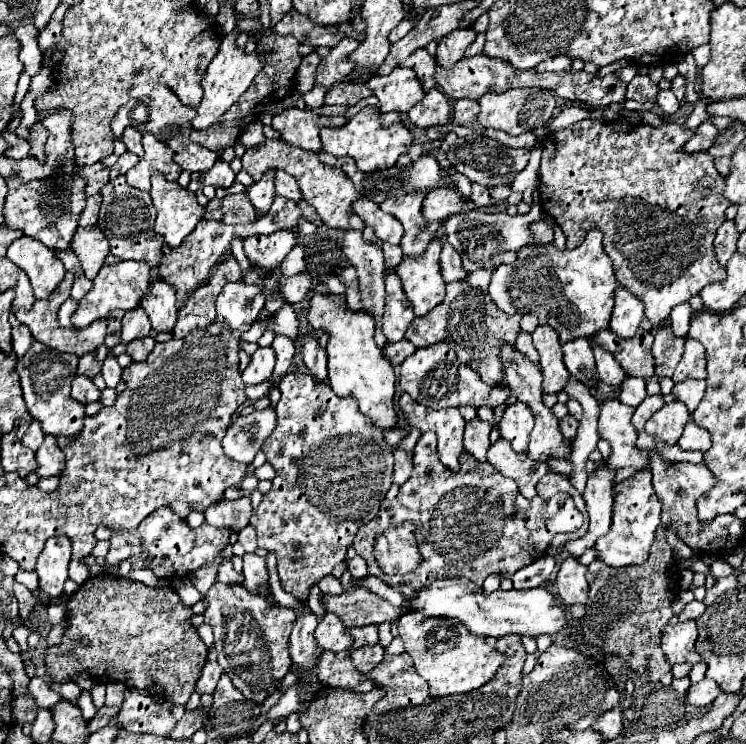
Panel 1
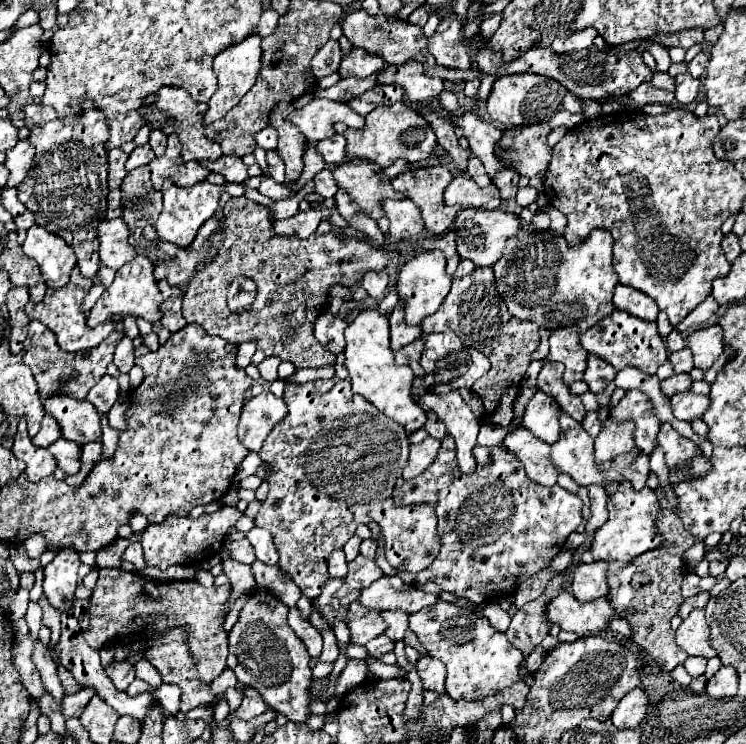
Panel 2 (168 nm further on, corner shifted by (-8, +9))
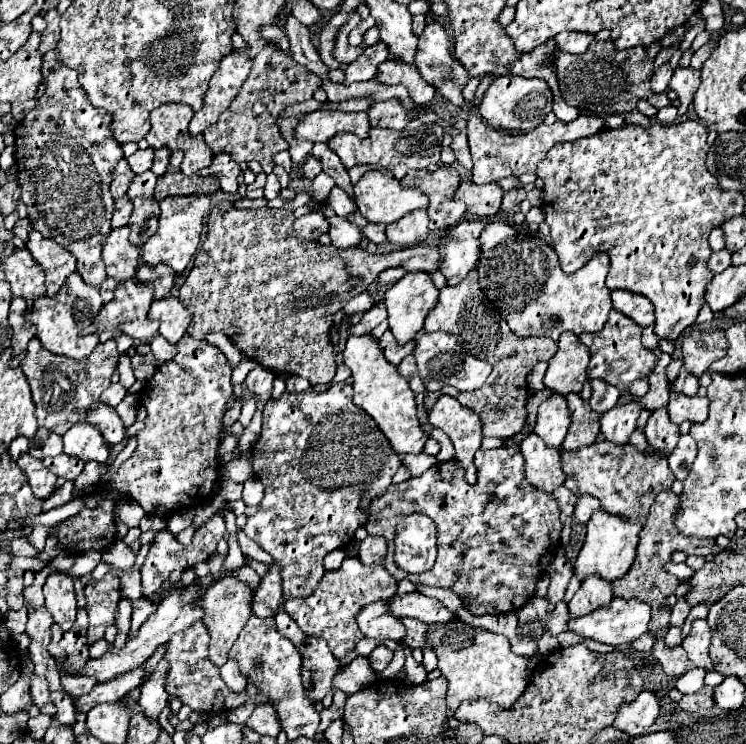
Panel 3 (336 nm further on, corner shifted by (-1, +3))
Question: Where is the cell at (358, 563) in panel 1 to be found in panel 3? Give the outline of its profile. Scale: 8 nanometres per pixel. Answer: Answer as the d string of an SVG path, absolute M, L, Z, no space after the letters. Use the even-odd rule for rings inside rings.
M367 535L359 547L359 559L365 565L383 565L387 555L387 541L379 535Z

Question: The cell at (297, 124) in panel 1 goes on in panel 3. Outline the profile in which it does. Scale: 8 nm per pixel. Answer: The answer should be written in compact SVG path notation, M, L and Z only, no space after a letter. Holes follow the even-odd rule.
M313 111L297 125L297 139L309 139L313 143L327 143L335 133L353 133L361 139L369 135L369 117L365 113L341 113L341 111Z

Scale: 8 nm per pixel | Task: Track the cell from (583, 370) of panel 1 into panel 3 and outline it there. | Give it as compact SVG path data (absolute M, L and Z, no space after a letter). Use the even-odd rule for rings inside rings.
M593 379L591 383L593 383L593 397L589 403L591 403L593 411L603 413L617 405L617 401L621 397L621 391L617 391L617 387L613 387L601 379Z

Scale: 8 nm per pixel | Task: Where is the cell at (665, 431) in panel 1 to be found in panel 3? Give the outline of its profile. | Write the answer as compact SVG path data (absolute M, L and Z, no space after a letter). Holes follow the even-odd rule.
M671 391L669 397L669 417L673 423L681 425L683 421L691 421L691 423L703 423L707 419L707 407L709 407L709 399L707 397L687 397L683 393Z

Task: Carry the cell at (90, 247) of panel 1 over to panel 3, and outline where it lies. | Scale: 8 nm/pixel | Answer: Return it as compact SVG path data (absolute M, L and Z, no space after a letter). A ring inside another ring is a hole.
M129 227L111 231L103 247L103 261L107 265L107 275L117 281L125 281L135 275L139 265L139 249L129 243Z

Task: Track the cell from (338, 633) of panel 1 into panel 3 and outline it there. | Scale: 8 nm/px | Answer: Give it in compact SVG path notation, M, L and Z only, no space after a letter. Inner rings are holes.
M375 601L369 607L361 609L361 613L357 615L357 623L363 635L369 639L389 637L401 641L405 637L405 625L399 617L391 615L387 601Z

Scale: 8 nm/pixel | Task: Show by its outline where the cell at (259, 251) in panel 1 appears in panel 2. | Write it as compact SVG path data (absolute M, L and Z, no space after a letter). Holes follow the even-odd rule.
M308 209L308 211L298 211L296 215L292 215L288 219L274 221L274 229L276 229L276 233L280 233L284 237L306 239L316 231L320 221L322 221L322 213L318 209Z

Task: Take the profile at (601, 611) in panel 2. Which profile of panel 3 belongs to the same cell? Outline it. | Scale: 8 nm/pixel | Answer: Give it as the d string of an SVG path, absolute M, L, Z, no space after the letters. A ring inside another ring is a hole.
M613 597L611 607L597 609L585 617L571 619L569 629L581 637L607 645L625 645L649 631L651 607L643 601Z

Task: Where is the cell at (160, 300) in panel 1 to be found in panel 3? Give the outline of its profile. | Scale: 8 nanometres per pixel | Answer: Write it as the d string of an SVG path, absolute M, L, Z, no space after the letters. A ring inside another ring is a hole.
M175 297L154 300L148 318L159 320L159 323L161 323L159 333L169 343L177 343L187 333L187 327L191 323L191 313Z

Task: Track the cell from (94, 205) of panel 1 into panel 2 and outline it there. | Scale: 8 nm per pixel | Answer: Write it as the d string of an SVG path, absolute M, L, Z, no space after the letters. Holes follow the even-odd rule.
M114 189L108 193L108 211L106 211L106 221L120 217L120 189Z

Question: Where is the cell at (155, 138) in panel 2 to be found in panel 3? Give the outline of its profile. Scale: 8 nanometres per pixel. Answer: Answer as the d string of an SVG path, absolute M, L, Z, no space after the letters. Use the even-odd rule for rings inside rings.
M165 147L155 151L155 161L153 161L151 171L153 171L157 177L165 175L165 171L167 171L167 167L169 167L169 157L171 157L171 151L167 151Z

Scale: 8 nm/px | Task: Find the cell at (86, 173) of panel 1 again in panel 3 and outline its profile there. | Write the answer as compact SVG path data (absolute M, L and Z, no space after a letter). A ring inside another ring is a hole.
M121 159L113 171L113 183L111 183L111 195L113 199L119 199L127 193L129 183L133 181L135 173L131 171L131 167L127 165L127 159Z

